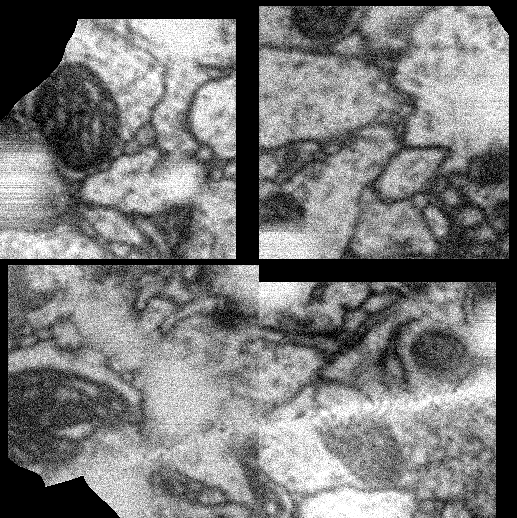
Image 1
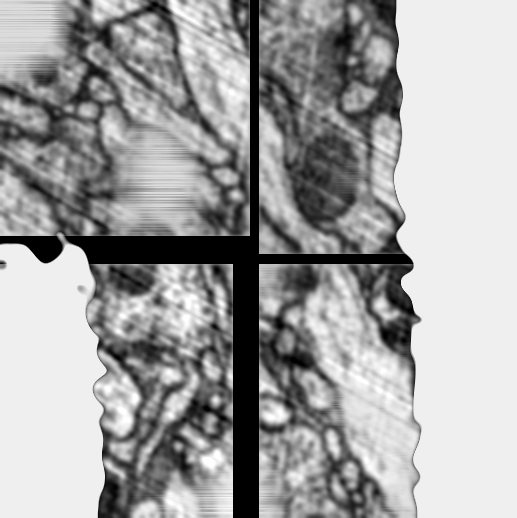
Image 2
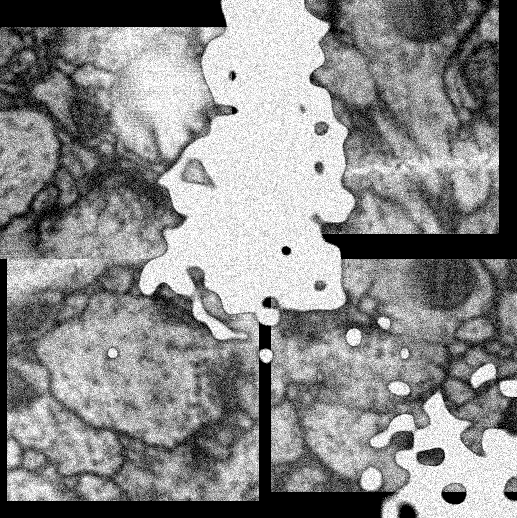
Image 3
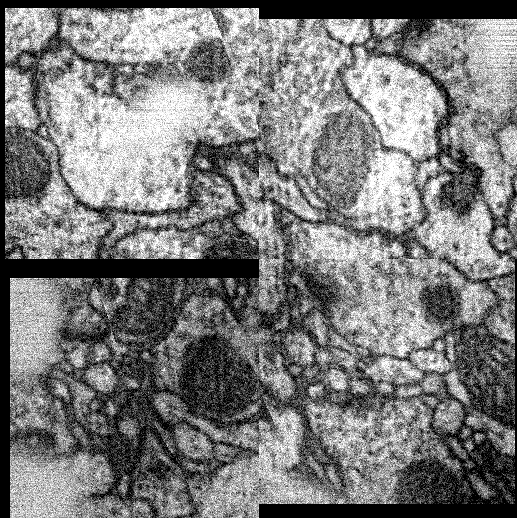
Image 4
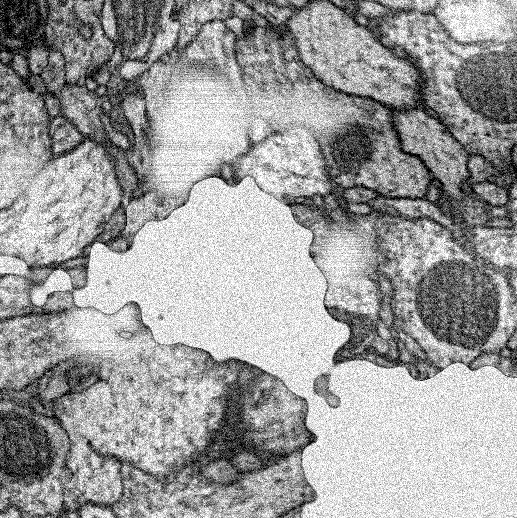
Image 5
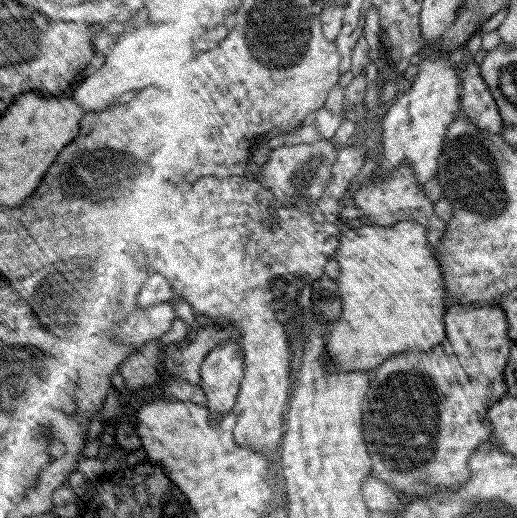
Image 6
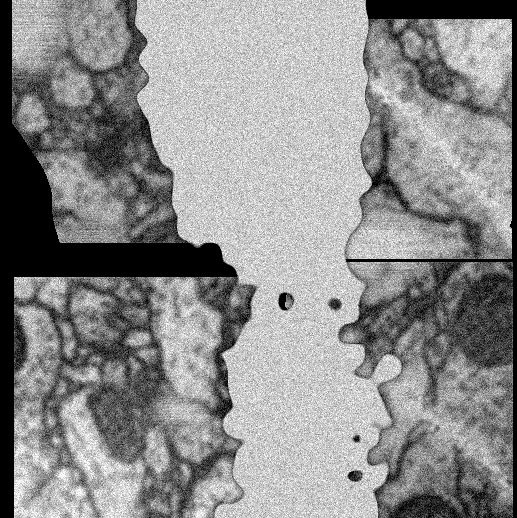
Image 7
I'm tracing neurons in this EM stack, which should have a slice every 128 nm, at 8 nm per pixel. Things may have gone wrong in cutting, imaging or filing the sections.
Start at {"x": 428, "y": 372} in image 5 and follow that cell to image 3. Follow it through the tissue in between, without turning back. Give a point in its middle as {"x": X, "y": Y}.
{"x": 437, "y": 353}

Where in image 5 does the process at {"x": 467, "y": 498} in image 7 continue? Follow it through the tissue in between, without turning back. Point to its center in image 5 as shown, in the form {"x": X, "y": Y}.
{"x": 358, "y": 195}

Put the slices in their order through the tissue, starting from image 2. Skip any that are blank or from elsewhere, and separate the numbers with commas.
2, 1, 4, 6, 7, 5, 3

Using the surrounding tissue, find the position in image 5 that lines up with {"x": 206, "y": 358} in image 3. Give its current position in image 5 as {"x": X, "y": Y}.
{"x": 234, "y": 380}

